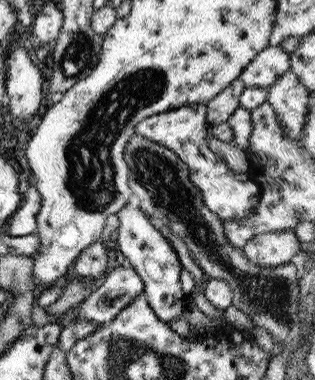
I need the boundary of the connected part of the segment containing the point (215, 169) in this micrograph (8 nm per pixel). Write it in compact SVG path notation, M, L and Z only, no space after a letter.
M197 102L151 115L137 123L136 133L173 150L187 164L193 185L201 190L203 203L219 219L245 219L257 211L262 186L251 180L246 173L239 174L231 170L219 155L211 151L207 141L211 128L206 121L207 110L206 103Z

